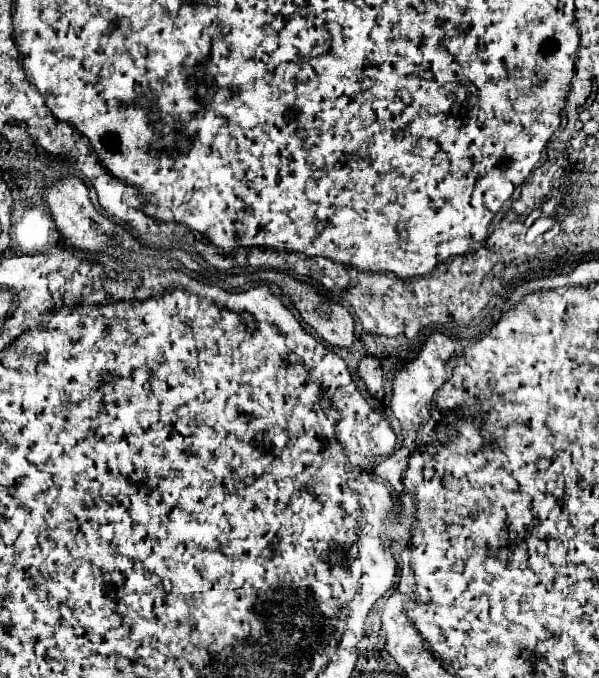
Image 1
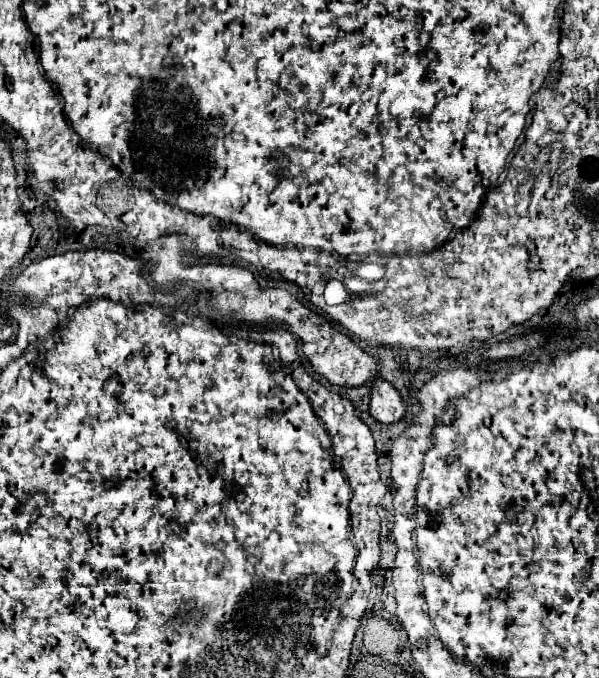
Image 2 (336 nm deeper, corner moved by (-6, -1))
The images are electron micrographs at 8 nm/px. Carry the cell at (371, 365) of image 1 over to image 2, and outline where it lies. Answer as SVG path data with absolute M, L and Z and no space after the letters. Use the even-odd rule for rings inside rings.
M382 378L372 384L370 416L382 424L394 424L404 416L404 404L398 390Z

